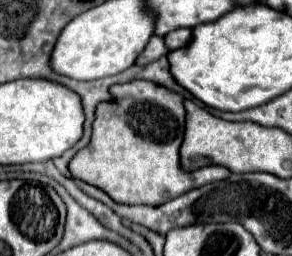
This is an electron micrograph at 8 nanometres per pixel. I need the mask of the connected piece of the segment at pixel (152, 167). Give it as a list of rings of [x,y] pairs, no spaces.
[[[147,80],[113,84],[111,100],[95,108],[91,142],[69,162],[73,178],[97,186],[117,204],[161,204],[193,188],[225,180],[231,172],[223,166],[207,166],[193,172],[179,168],[179,146],[185,130],[183,96]]]

